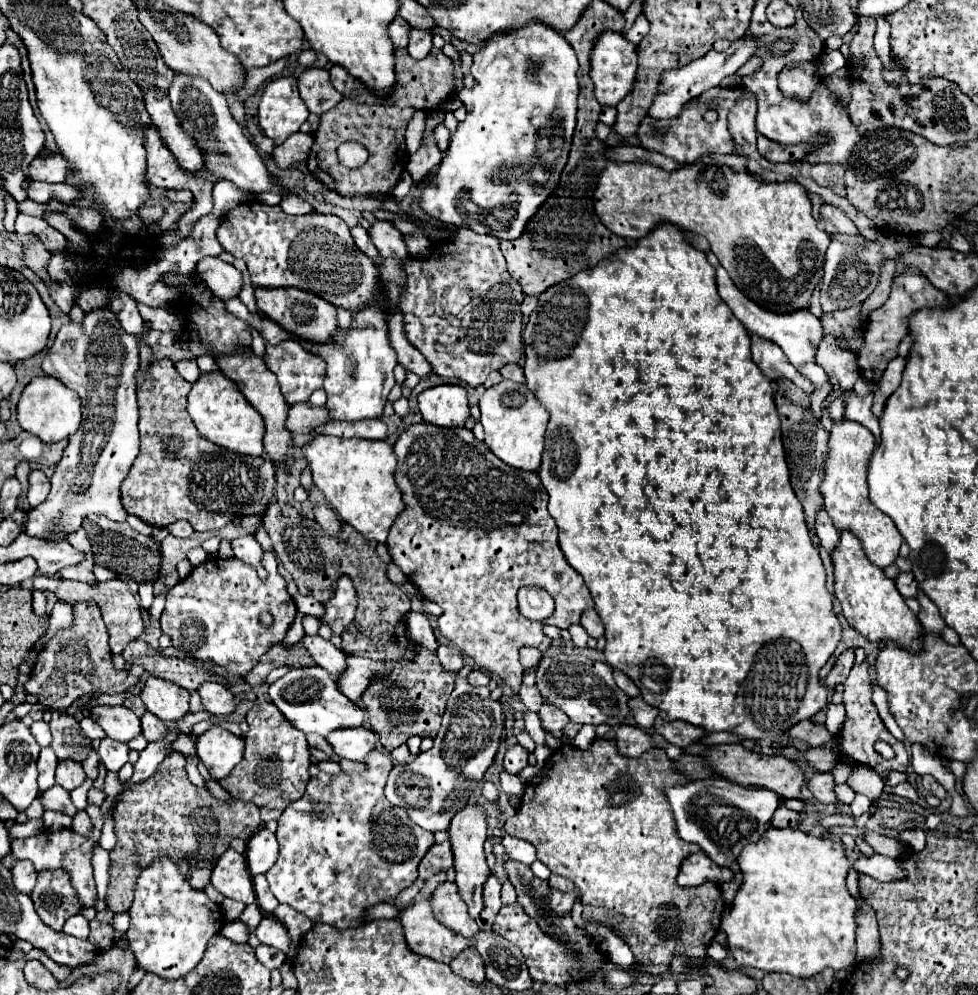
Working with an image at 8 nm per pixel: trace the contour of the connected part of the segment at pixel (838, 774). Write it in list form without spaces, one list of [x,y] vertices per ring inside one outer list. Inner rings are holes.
[[[841,760],[837,762],[837,766],[831,770],[831,774],[835,776],[835,782],[839,784],[839,786],[843,786],[845,784],[845,780],[849,778],[849,774],[851,774],[851,770],[853,768],[857,768],[859,764],[843,764]]]

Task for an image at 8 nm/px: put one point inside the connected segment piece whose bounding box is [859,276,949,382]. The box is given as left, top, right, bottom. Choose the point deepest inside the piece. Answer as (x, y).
(887, 325)

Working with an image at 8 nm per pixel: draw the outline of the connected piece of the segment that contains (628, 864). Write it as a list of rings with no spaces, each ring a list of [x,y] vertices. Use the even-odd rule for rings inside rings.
[[[605,738],[595,740],[589,750],[579,750],[573,744],[561,744],[561,748],[557,748],[549,756],[549,760],[545,762],[543,774],[539,774],[535,780],[531,780],[531,782],[525,784],[523,802],[521,802],[519,812],[513,818],[509,818],[505,822],[505,826],[503,826],[507,834],[531,842],[537,848],[537,858],[553,874],[559,874],[559,876],[569,878],[583,892],[583,900],[581,902],[583,902],[583,920],[585,922],[601,922],[601,924],[607,924],[607,926],[615,926],[617,930],[621,930],[625,934],[625,942],[631,946],[631,950],[635,954],[635,962],[643,962],[643,964],[651,966],[651,968],[647,968],[647,972],[651,972],[651,974],[663,974],[665,972],[665,966],[669,966],[669,962],[671,962],[671,954],[673,952],[687,954],[691,960],[695,960],[695,958],[701,960],[705,956],[705,952],[707,952],[707,946],[711,944],[713,936],[719,930],[721,914],[725,910],[719,884],[703,884],[703,888],[679,888],[679,884],[677,884],[679,864],[689,854],[699,852],[701,848],[697,844],[687,844],[675,832],[675,816],[671,816],[671,806],[667,804],[667,796],[665,796],[665,790],[663,788],[669,788],[669,786],[685,786],[689,782],[691,782],[689,776],[685,776],[683,772],[679,772],[675,768],[675,764],[667,758],[667,754],[665,754],[663,748],[653,748],[653,750],[645,752],[639,758],[627,758],[627,756],[619,756],[619,750],[615,748],[615,740],[605,740]]]

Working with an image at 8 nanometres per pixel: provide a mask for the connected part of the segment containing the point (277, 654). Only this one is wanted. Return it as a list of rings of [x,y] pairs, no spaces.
[[[297,642],[295,646],[281,646],[275,644],[271,646],[265,654],[263,660],[255,666],[255,670],[245,678],[245,682],[249,682],[253,688],[259,688],[265,684],[265,678],[271,670],[275,668],[301,668],[301,666],[315,666],[315,662],[311,660],[311,654],[307,652],[307,648],[303,648],[303,642]]]

